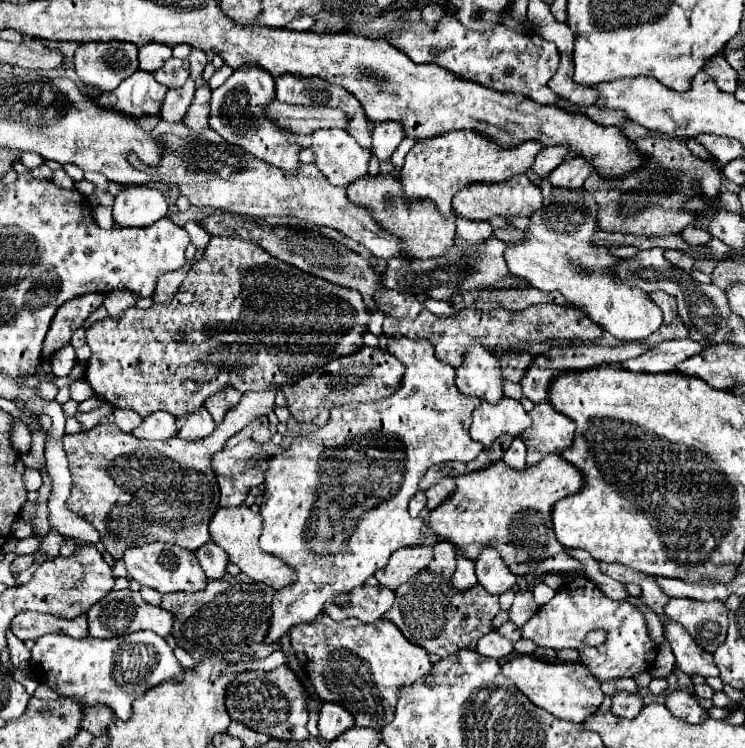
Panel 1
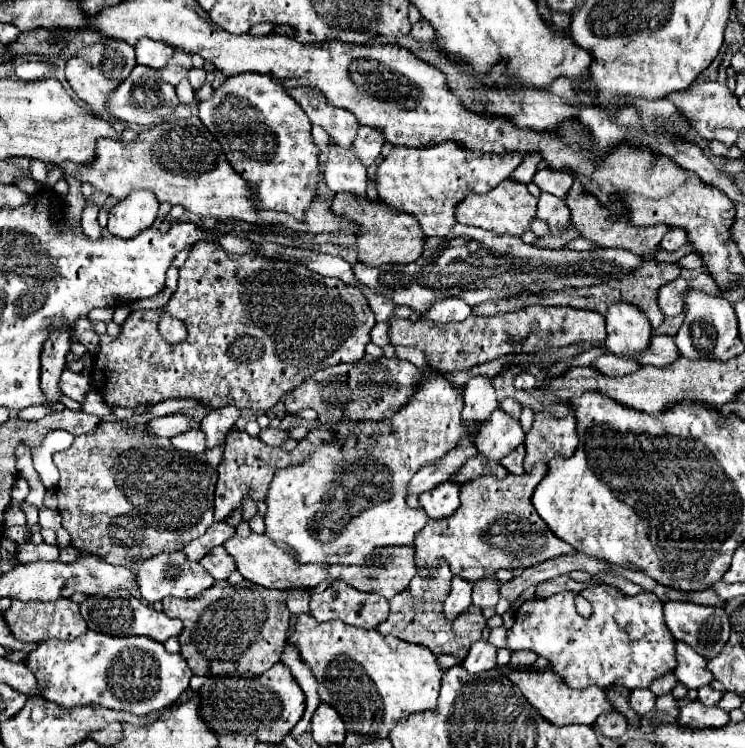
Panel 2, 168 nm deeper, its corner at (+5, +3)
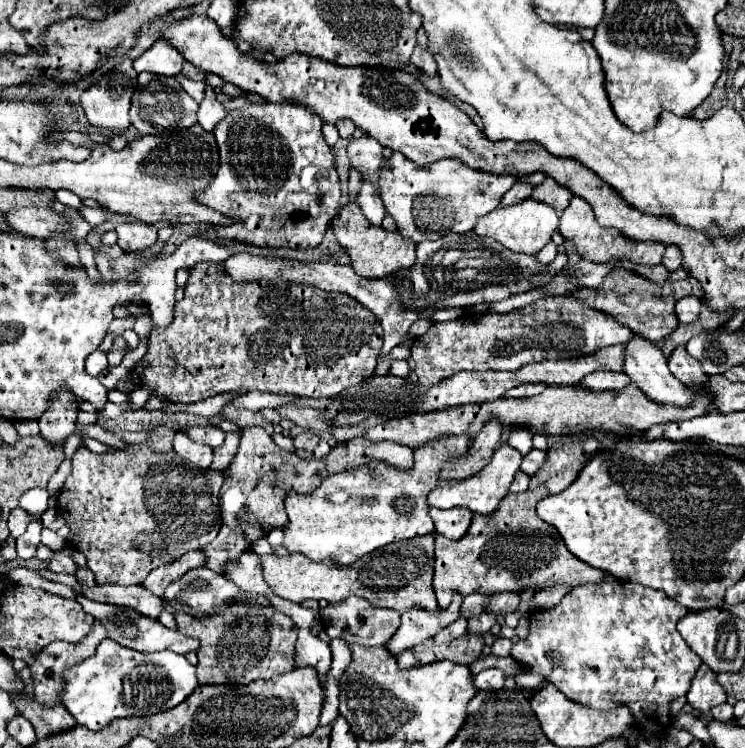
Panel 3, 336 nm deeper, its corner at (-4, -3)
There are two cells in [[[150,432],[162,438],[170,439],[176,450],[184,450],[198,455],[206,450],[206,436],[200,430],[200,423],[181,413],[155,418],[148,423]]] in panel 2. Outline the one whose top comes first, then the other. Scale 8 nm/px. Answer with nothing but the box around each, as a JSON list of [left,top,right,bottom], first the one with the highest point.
[[148,413,200,439],[170,429,206,455]]

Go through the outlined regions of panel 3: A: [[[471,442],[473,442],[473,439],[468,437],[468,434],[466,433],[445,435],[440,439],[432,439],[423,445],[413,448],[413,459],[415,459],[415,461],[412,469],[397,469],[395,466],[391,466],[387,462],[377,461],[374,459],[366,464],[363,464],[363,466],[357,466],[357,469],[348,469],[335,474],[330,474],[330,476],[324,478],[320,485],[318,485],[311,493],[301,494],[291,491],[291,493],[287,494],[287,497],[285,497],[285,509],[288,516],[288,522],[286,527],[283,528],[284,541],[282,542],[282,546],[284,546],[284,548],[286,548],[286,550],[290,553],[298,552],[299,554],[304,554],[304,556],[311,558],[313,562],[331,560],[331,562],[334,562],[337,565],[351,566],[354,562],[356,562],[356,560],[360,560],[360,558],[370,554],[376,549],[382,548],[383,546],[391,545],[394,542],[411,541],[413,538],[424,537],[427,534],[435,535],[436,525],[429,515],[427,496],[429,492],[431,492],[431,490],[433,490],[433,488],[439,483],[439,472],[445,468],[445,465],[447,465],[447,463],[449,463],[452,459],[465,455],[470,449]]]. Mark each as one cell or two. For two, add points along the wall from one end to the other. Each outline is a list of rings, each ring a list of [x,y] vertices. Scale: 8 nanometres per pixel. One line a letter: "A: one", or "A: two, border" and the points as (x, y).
A: one

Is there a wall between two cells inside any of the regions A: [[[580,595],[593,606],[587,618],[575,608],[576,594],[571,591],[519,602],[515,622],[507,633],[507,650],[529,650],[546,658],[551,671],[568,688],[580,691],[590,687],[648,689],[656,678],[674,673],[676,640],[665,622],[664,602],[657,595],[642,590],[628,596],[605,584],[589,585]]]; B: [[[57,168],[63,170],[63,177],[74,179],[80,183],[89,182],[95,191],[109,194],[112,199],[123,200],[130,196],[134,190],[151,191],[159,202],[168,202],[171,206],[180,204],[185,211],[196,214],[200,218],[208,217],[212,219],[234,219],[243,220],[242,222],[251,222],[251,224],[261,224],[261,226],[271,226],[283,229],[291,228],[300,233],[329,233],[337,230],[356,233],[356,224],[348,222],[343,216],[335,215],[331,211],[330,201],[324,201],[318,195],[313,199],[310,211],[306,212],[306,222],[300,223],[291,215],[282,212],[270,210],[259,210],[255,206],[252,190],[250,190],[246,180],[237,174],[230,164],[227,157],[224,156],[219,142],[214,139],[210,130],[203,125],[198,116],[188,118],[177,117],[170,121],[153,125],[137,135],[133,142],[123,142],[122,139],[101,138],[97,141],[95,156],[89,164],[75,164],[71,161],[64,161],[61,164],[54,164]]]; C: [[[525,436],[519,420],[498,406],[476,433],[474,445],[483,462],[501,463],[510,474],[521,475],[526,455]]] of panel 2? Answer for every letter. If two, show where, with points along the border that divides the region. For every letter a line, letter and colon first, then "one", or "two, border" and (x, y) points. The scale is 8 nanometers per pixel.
A: one
B: one
C: two, border (523, 443), (512, 450), (501, 462)

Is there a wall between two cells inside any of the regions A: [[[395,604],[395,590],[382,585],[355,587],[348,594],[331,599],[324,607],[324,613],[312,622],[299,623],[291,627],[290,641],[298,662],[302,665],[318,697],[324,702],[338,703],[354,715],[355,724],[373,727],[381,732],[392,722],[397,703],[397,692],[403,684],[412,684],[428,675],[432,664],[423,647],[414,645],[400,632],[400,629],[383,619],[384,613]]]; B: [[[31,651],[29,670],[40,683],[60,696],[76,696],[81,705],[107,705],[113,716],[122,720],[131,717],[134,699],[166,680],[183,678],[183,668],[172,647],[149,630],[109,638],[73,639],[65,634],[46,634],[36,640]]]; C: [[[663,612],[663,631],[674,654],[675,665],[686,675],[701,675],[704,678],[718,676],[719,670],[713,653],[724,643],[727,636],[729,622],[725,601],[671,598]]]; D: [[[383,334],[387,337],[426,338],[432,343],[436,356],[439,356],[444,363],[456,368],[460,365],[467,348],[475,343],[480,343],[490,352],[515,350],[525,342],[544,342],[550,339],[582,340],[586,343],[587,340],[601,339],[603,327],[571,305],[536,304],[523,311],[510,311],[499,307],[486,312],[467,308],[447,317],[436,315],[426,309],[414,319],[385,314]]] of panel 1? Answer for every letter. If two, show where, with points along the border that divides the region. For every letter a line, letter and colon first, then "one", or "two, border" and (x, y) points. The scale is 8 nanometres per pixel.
A: two, border (324, 613), (335, 620), (353, 617), (364, 622), (373, 622), (377, 618), (382, 618)
B: one
C: two, border (665, 615), (676, 620), (702, 648), (712, 653)
D: one

